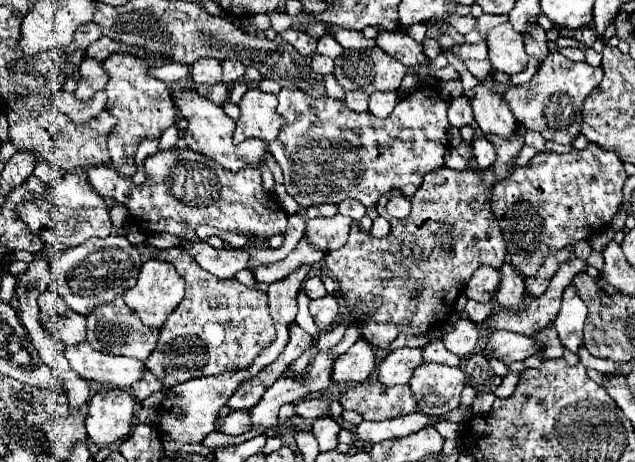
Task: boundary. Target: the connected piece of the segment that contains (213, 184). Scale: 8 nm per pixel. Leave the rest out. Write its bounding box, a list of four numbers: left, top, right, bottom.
[87,149,287,237]

